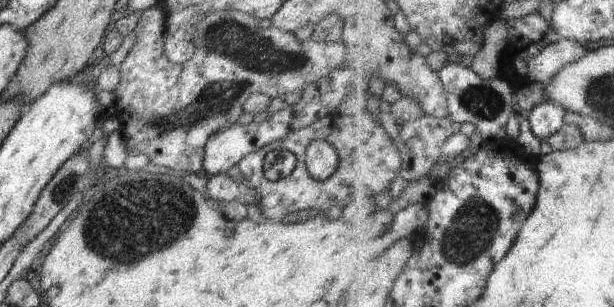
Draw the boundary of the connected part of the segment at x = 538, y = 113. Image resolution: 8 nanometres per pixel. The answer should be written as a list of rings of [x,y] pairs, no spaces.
[[[544,102],[534,108],[529,119],[536,136],[547,143],[549,138],[558,134],[566,126],[567,116],[568,111],[562,105]]]

